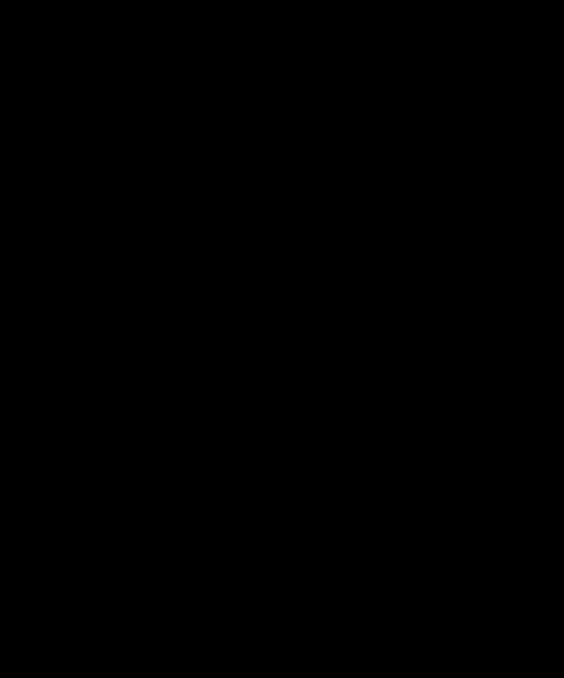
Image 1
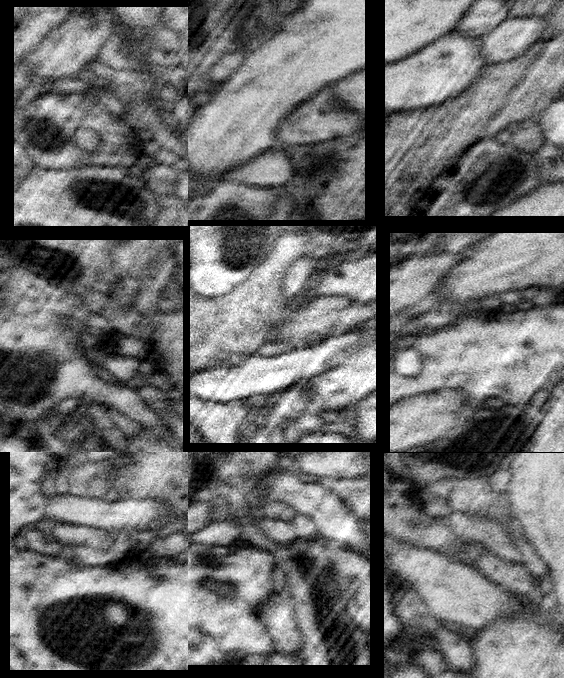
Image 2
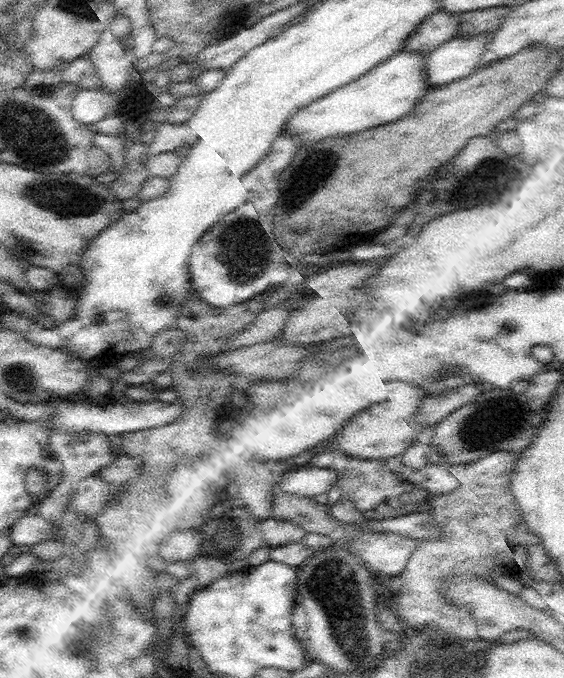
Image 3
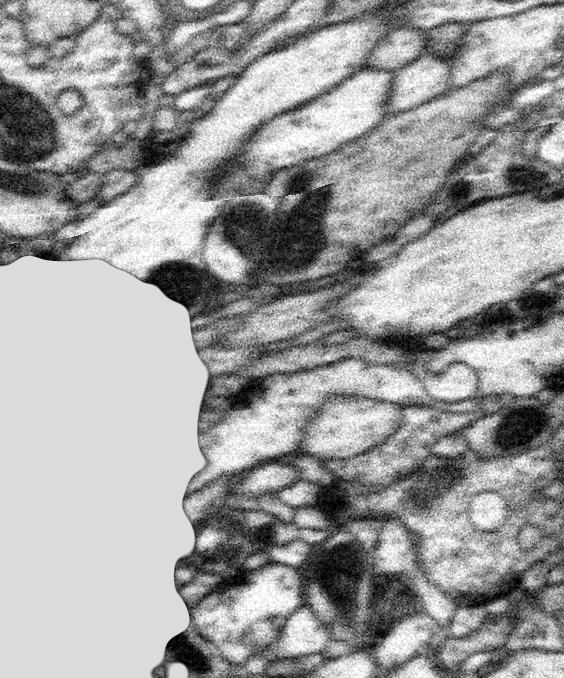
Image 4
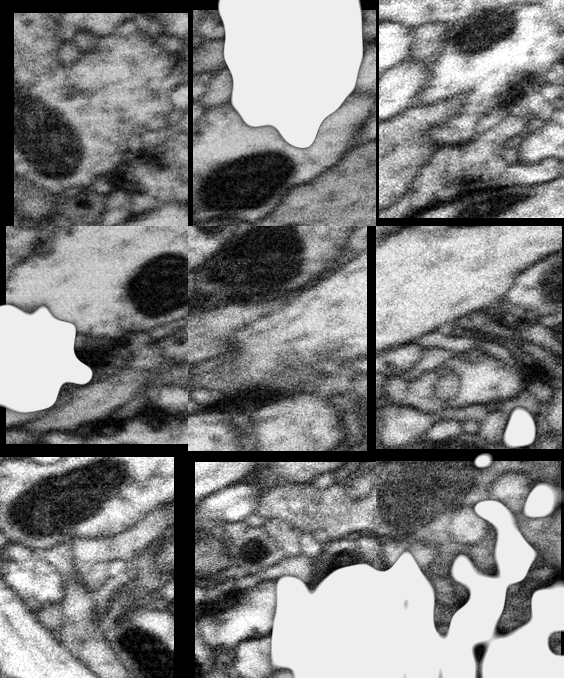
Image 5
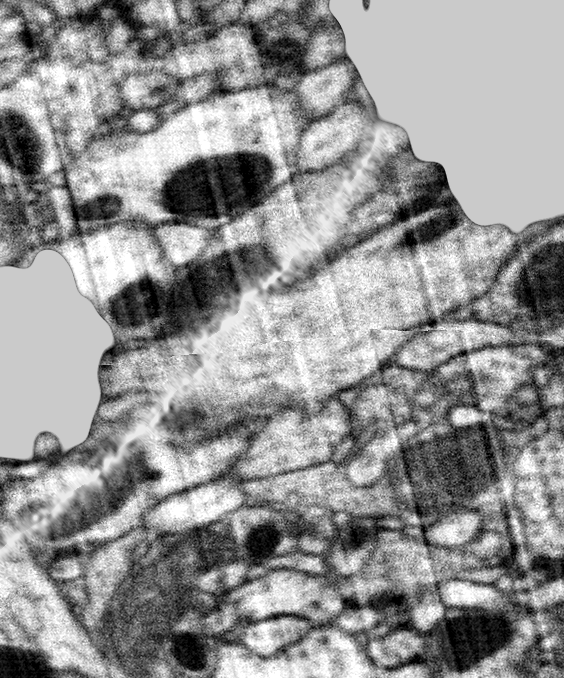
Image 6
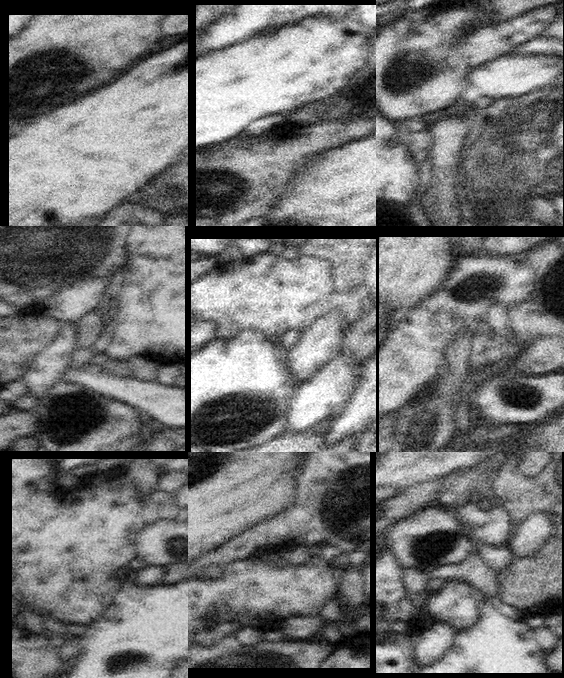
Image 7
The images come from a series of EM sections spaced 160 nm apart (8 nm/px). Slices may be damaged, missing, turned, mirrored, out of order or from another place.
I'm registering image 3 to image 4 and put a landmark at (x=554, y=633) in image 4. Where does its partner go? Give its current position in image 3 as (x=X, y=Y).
(x=554, y=640)

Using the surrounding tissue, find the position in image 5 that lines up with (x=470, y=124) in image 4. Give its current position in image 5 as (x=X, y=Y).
(x=484, y=112)

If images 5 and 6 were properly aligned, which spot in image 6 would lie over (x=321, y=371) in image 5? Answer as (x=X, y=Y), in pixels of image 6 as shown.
(x=348, y=366)

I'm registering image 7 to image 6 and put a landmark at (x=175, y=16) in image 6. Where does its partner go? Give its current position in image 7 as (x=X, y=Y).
(x=196, y=247)

